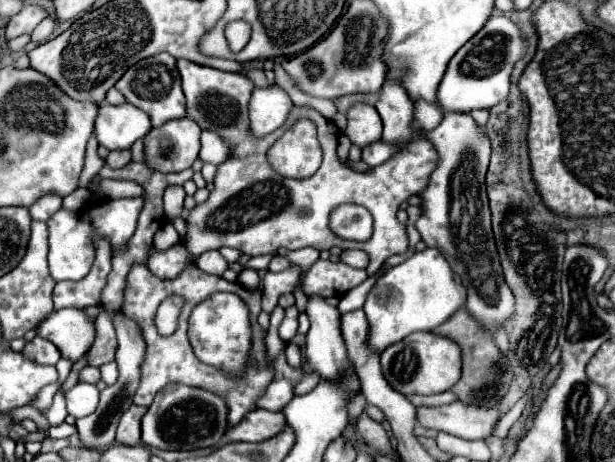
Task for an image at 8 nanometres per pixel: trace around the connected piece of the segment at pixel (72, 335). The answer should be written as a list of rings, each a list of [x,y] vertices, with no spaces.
[[[75,308],[53,310],[43,322],[39,322],[35,330],[37,336],[53,342],[61,356],[71,362],[77,362],[89,350],[95,338],[93,322]]]

